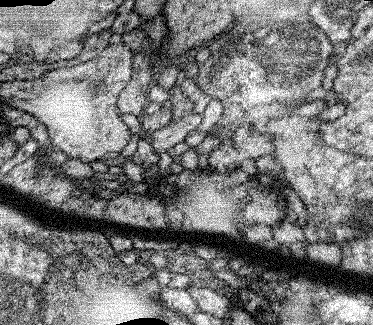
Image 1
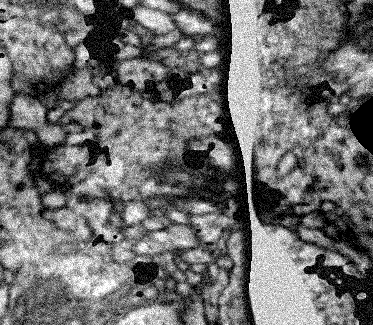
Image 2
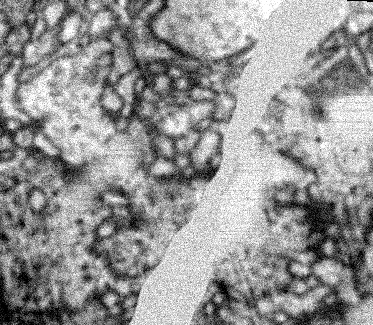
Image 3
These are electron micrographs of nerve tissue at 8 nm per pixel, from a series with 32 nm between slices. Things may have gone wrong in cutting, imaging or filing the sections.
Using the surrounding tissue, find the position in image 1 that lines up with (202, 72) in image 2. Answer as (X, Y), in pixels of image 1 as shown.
(167, 250)

